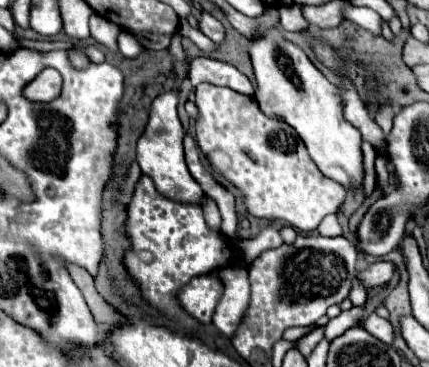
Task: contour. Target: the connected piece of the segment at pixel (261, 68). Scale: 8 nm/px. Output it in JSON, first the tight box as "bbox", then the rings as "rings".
{"bbox":[249,29,365,191],"rings":[[[279,29],[253,39],[249,53],[257,77],[255,97],[261,103],[261,111],[295,127],[323,175],[337,181],[347,191],[363,189],[365,167],[361,133],[343,117],[341,99],[333,83],[311,63],[299,45],[283,39]]]}

